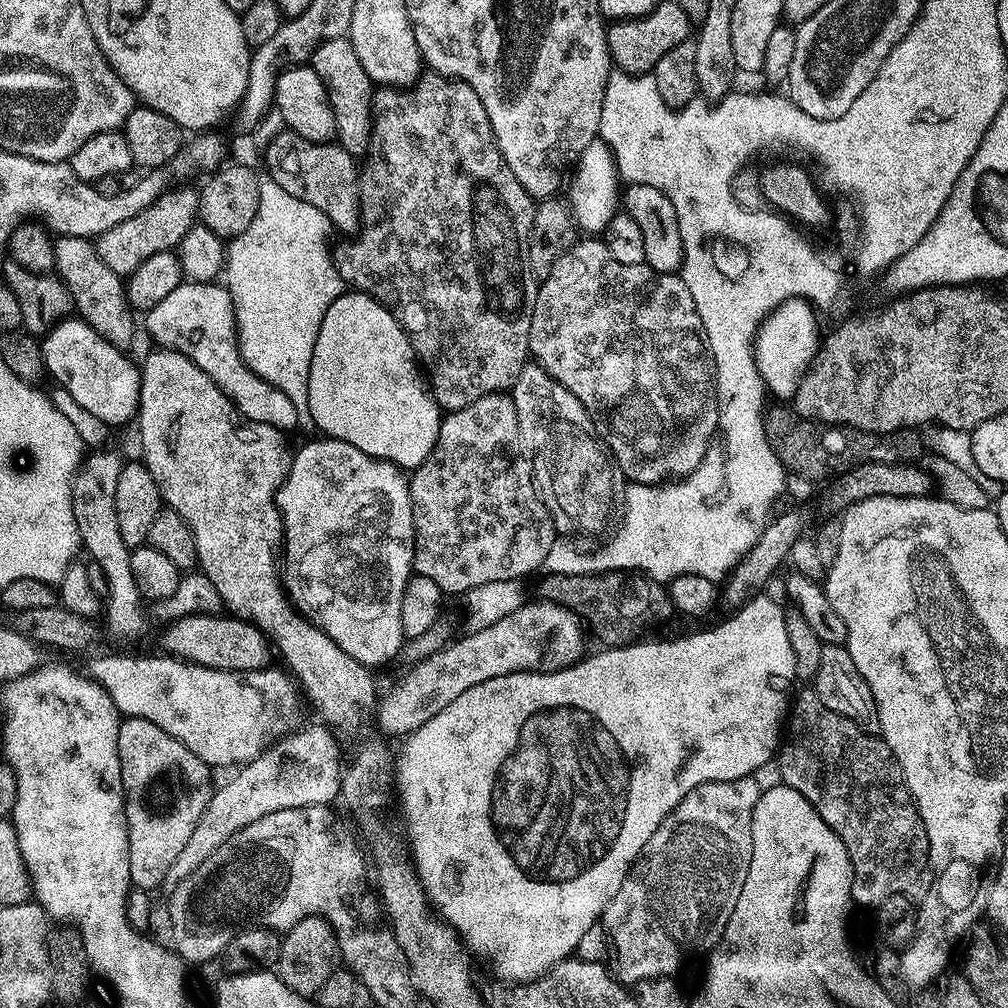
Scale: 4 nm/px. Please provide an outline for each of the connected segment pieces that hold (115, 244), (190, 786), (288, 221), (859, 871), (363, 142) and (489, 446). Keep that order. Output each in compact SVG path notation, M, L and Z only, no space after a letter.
M195 187L164 192L150 207L142 210L142 214L134 214L134 218L118 222L118 226L95 237L96 253L102 262L106 262L106 266L110 266L110 270L127 278L134 270L138 270L138 266L142 266L142 262L146 262L146 258L173 251L180 239L197 223L199 207L200 197Z
M133 716L120 721L120 729L118 730L118 758L120 759L120 773L124 783L124 820L128 824L128 857L130 858L132 888L136 890L153 890L152 888L165 883L170 866L174 864L174 860L178 858L178 854L182 852L186 842L190 841L190 834L193 834L195 824L202 818L202 812L206 810L207 802L214 791L212 776L208 773L211 772L210 766L206 762L202 762L202 758L198 758L198 754L186 750L186 746L182 746L182 742L178 742L178 738L170 738L170 734L166 734L166 730L158 730L158 726L154 726L154 722L146 722L146 718L134 718Z
M271 178L260 181L258 214L254 222L242 230L242 234L231 237L226 248L226 287L236 315L236 339L240 342L240 353L245 362L270 386L282 390L298 414L300 424L312 424L312 415L308 409L308 379L310 362L314 358L314 342L318 342L318 330L326 310L334 301L343 296L346 285L343 275L334 259L334 252L328 249L328 239L334 236L332 223L310 202L286 194L278 182Z
M808 690L793 704L791 701L786 731L778 748L778 759L781 781L798 790L806 802L814 805L830 830L834 830L834 834L838 834L846 846L852 863L852 894L855 903L879 906L886 902L888 896L915 897L916 887L930 871L928 831L916 808L916 801L906 786L904 772L898 766L892 747L869 729L830 710L815 691Z
M348 36L330 38L314 50L310 67L316 71L318 78L322 78L322 86L326 86L326 94L330 98L330 106L334 110L336 123L335 139L354 158L367 157L372 147L372 97L374 85L358 59L351 39Z
M492 392L488 396L470 402L470 406L459 408L457 412L448 412L440 421L434 450L430 450L427 458L411 473L408 493L412 499L412 531L416 537L412 551L412 571L415 575L425 576L433 582L438 582L438 586L445 594L452 594L452 592L465 594L474 587L482 586L483 583L525 578L524 576L530 575L536 567L540 568L545 563L546 554L549 554L552 544L556 542L558 533L556 525L552 523L552 515L549 514L548 507L539 498L532 497L531 500L526 493L515 492L512 489L512 443L517 443L519 435L518 414L511 395Z

